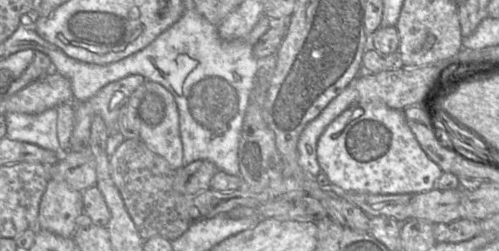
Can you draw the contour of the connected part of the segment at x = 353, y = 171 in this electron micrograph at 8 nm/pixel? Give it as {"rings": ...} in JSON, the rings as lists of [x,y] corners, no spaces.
{"rings":[[[380,102],[353,103],[321,134],[317,160],[331,184],[344,191],[416,194],[432,190],[443,171],[421,148],[403,110]]]}

